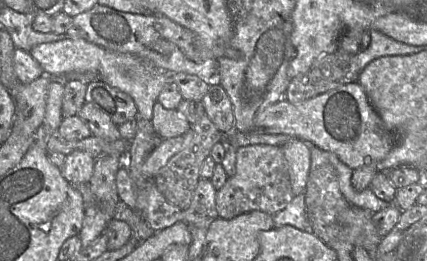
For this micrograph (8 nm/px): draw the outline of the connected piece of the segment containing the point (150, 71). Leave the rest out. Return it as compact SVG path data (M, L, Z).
M66 36L58 41L37 45L29 53L40 64L44 75L48 75L50 78L67 77L71 74L93 74L93 78L97 77L111 87L117 88L131 96L138 108L137 118L150 121L153 116L154 104L158 101L160 92L168 82L173 82L171 81L172 73L166 72L165 69L158 69L158 67L135 55L112 52L84 39L72 36Z

